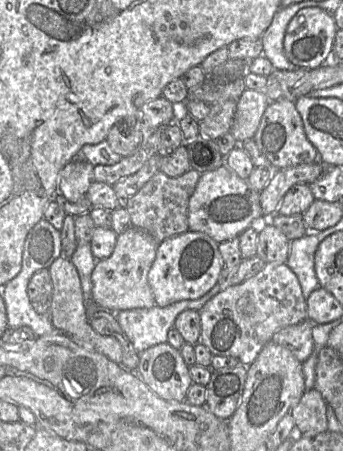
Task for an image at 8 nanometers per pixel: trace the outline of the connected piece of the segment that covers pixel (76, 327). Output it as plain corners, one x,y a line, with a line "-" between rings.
60,256
48,268
52,282
52,298
49,316
52,325
62,333
69,336
78,345
105,355
111,361
121,364
122,349
119,342
110,336
97,334
87,319
87,301
84,298
80,279
74,264
69,258

